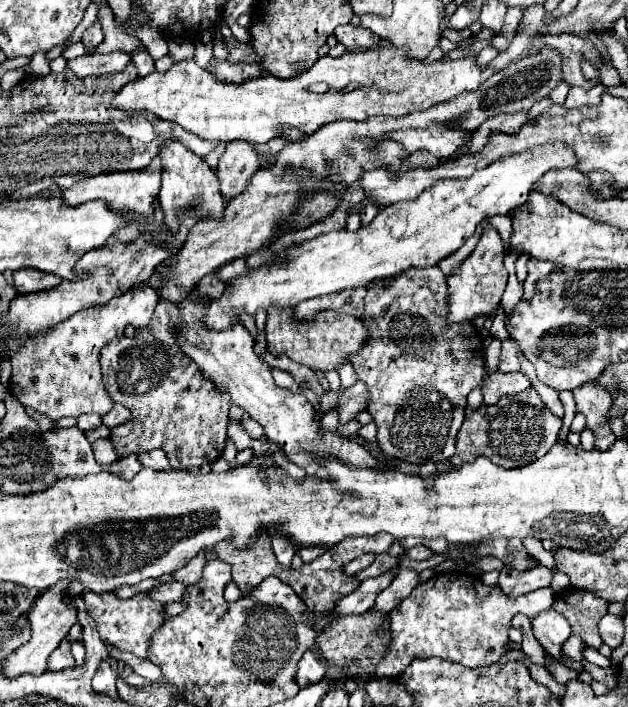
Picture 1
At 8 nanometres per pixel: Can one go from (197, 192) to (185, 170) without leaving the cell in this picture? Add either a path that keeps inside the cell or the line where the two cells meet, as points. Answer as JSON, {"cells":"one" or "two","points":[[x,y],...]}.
{"cells":"one","points":[[191,182]]}

